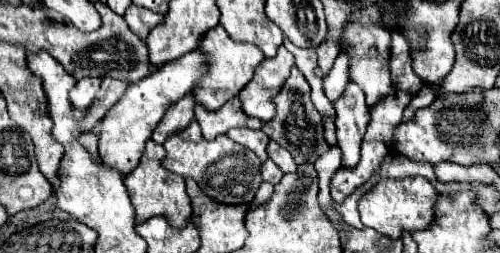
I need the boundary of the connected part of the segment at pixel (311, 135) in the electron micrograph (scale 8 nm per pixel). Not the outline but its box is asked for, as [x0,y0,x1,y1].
[262,67,330,165]

